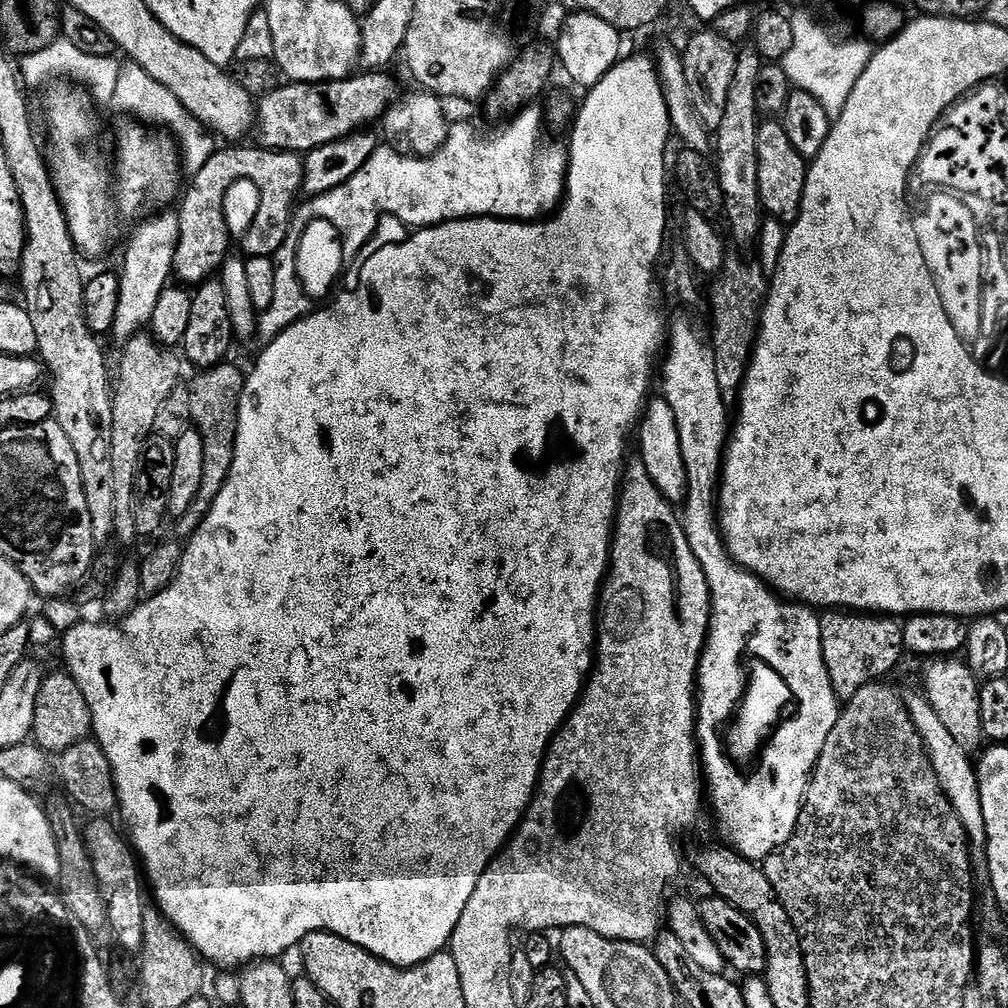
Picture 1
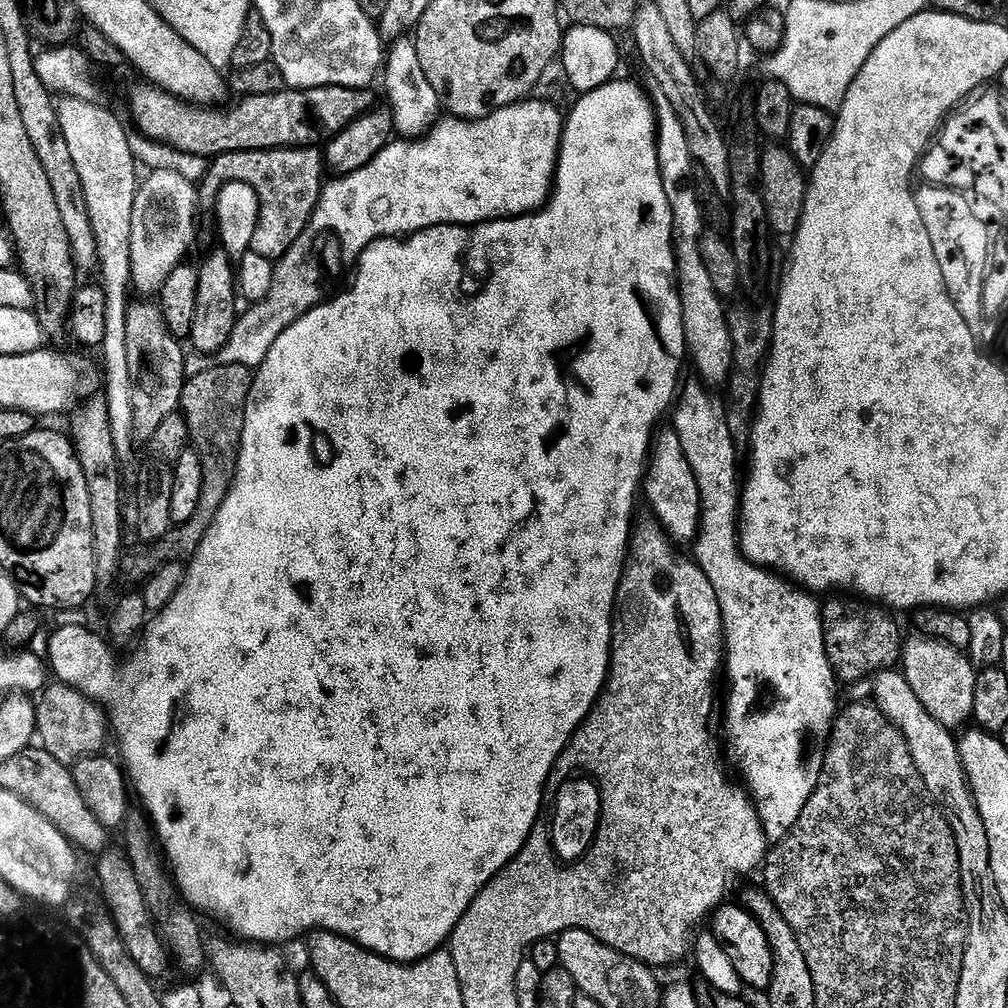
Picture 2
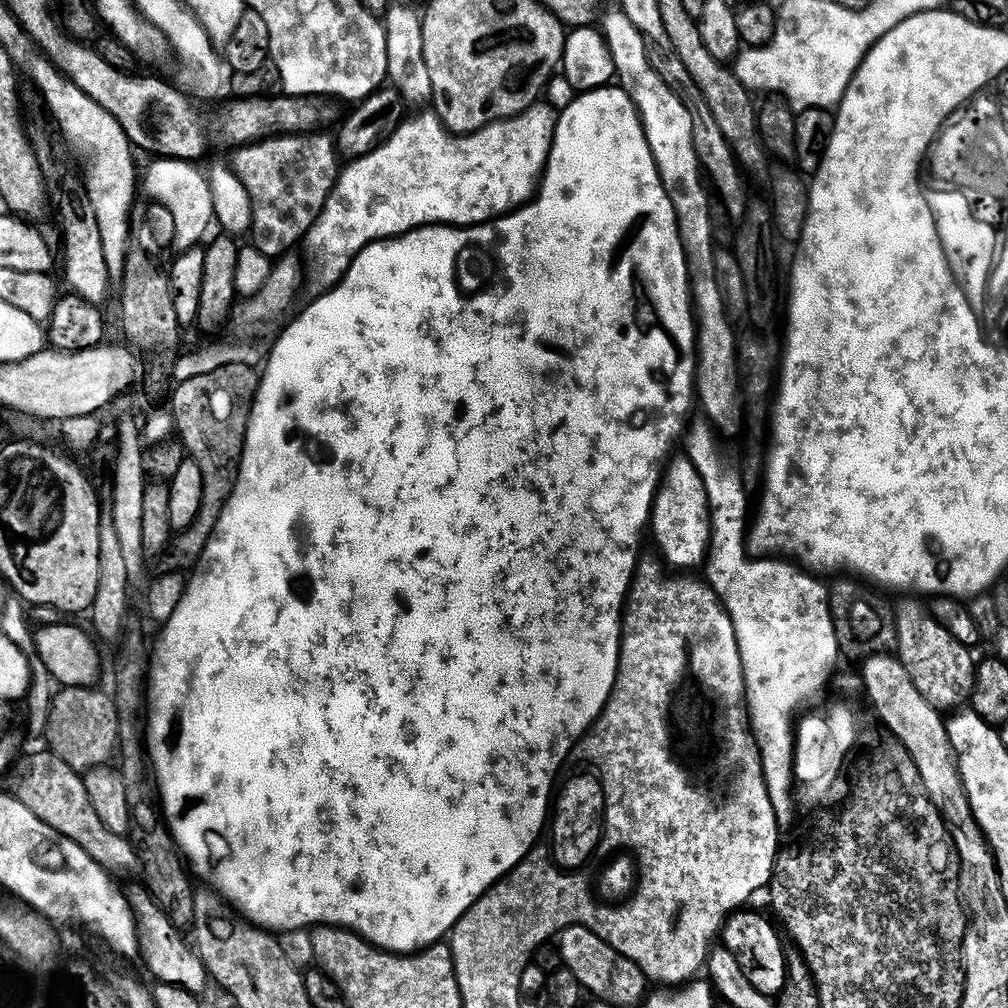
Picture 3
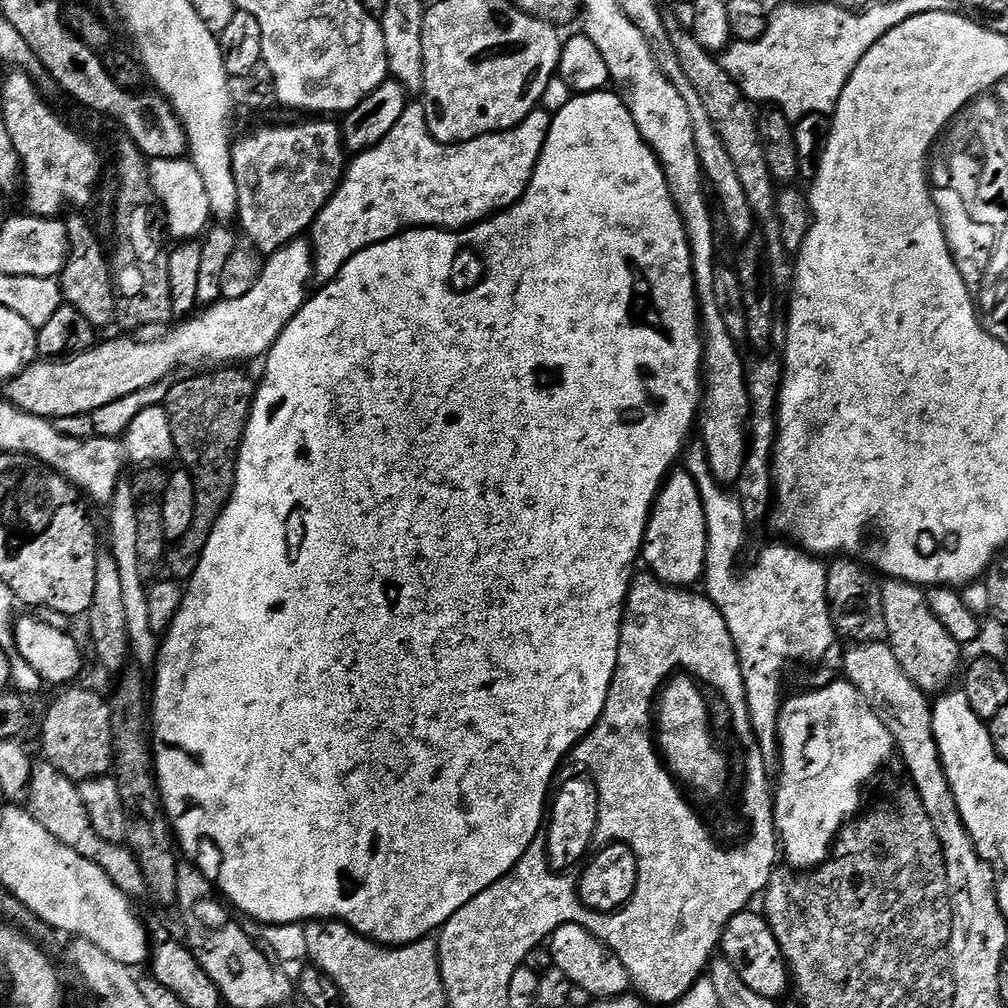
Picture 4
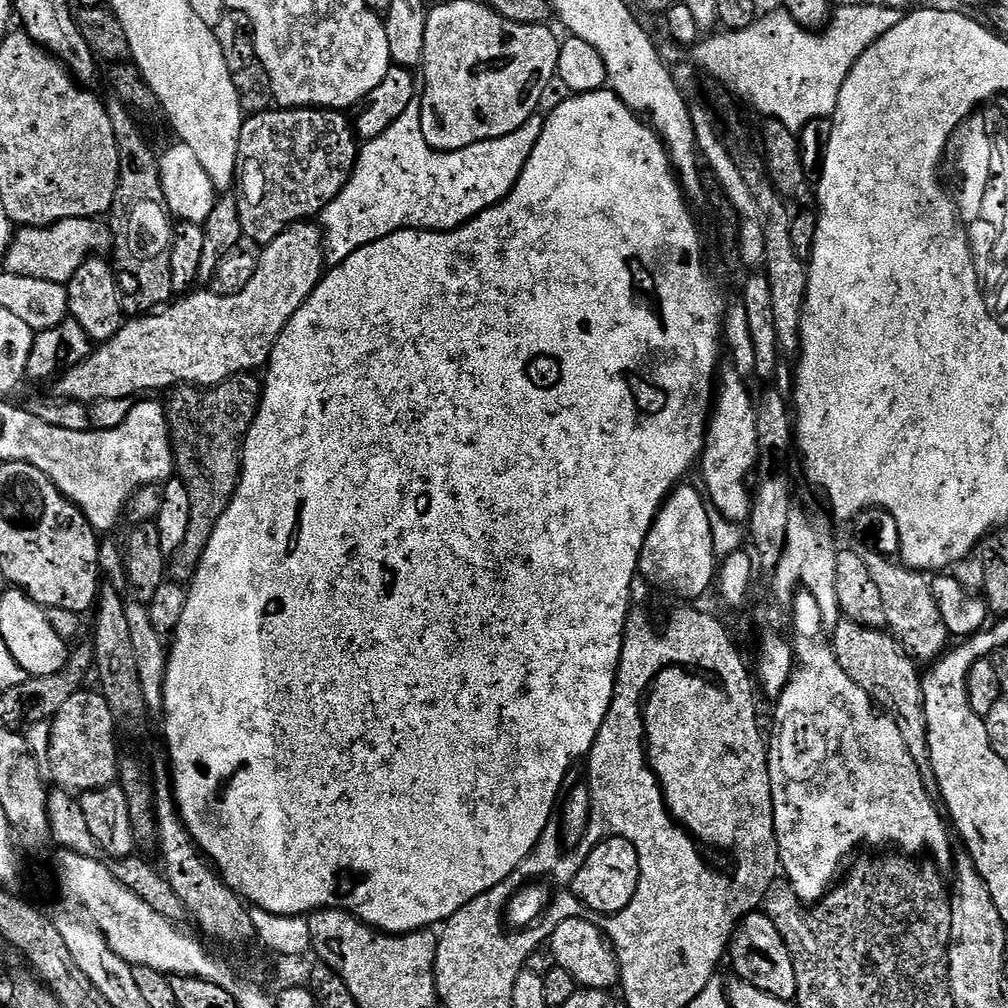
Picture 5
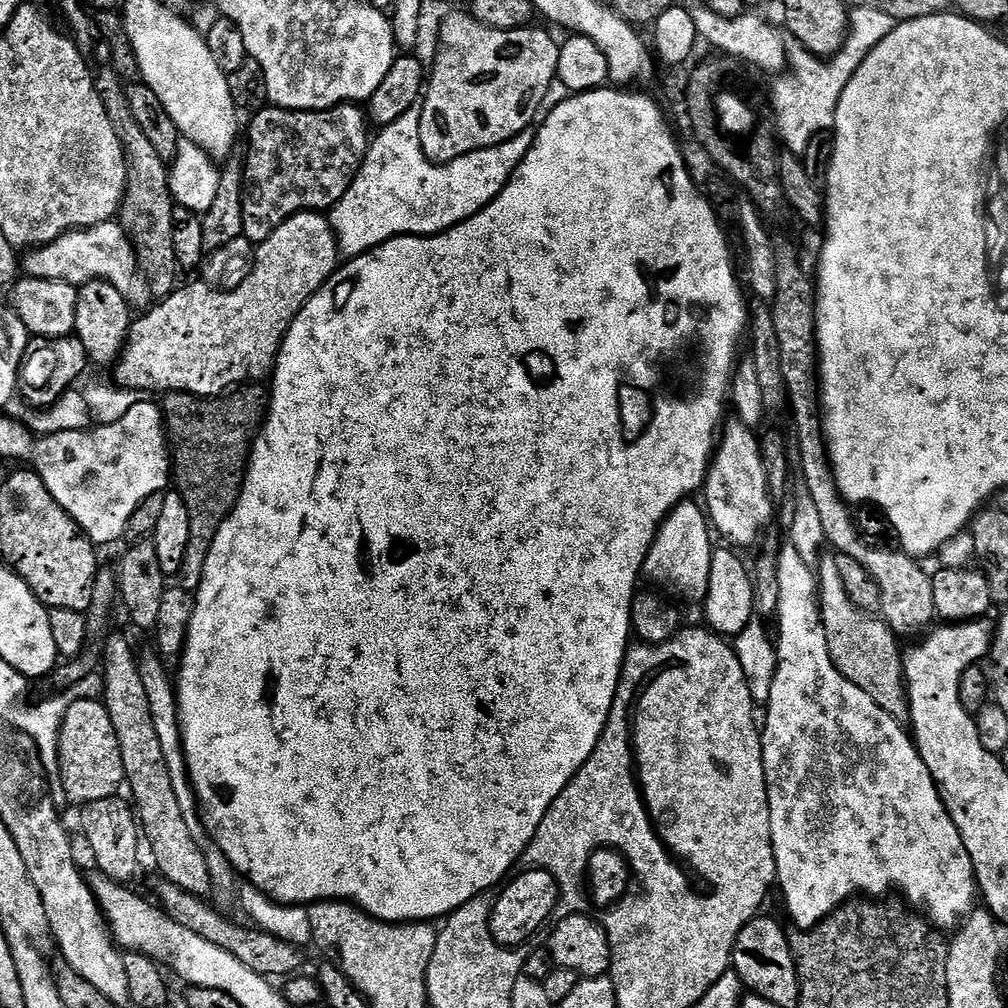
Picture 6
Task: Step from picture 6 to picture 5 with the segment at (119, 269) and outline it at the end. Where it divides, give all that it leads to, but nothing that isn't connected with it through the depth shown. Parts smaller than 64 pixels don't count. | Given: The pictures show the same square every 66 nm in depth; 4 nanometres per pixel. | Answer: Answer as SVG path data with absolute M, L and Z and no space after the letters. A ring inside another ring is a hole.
M70 218L57 224L51 224L48 228L20 228L13 235L12 245L8 248L7 254L2 258L3 271L10 274L18 274L22 278L42 278L42 282L54 282L55 284L67 285L78 274L85 260L93 254L100 254L112 243L112 234L107 223L96 218L79 220Z

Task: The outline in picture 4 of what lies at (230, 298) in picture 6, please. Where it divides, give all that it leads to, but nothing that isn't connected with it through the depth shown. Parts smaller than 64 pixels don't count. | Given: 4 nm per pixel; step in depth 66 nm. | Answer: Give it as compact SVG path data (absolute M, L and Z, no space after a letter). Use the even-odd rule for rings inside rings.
M301 238L298 240L292 240L282 250L271 253L264 261L264 270L260 275L260 280L251 288L246 294L242 294L242 298L234 298L233 300L221 299L215 304L205 307L199 314L193 315L191 318L185 319L184 324L177 323L175 326L169 327L165 336L160 336L157 340L108 340L105 342L97 343L96 347L89 348L86 352L77 352L67 358L44 358L39 362L33 362L28 367L23 368L19 374L12 377L7 381L6 399L8 403L13 404L16 408L20 408L23 412L29 412L35 416L42 416L45 418L61 418L70 415L89 415L98 411L100 407L108 406L115 400L126 398L127 395L134 394L135 391L144 390L148 386L154 386L160 379L164 379L167 376L178 373L180 367L188 368L191 364L204 364L208 363L208 366L228 366L233 362L244 362L240 360L252 360L255 356L263 357L274 346L274 342L282 334L284 327L290 323L298 314L300 307L304 305L306 297L309 295L310 289L308 289L308 279L313 279L314 273L312 270L312 245L307 239Z

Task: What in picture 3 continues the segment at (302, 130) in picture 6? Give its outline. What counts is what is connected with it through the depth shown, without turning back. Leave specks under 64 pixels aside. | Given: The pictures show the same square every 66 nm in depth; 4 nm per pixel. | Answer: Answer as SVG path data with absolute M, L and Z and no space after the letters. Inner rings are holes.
M320 134L277 136L274 140L261 140L259 144L235 149L234 156L245 159L245 166L253 168L252 176L241 175L240 181L252 199L250 240L255 248L262 250L262 254L280 258L291 253L295 249L292 247L299 245L310 226L314 226L332 187L336 185L338 154L329 137L327 140L316 135Z

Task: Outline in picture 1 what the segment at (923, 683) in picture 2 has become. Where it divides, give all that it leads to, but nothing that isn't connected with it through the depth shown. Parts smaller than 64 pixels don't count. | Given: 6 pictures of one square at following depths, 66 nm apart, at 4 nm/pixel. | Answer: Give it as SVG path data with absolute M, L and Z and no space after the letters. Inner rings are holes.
M932 658L925 664L927 665L922 674L925 688L923 691L932 709L962 750L966 750L968 755L979 753L986 740L980 712L980 680L967 663L958 658Z

